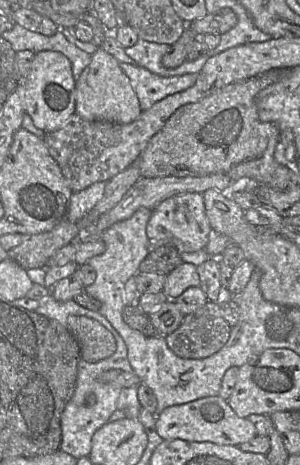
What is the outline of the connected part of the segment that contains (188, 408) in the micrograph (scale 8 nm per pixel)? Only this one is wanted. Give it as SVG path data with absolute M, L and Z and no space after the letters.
M219 395L203 397L188 403L165 408L157 415L155 428L163 440L181 439L237 447L257 436L254 424L248 418L240 418L232 410L228 402Z

